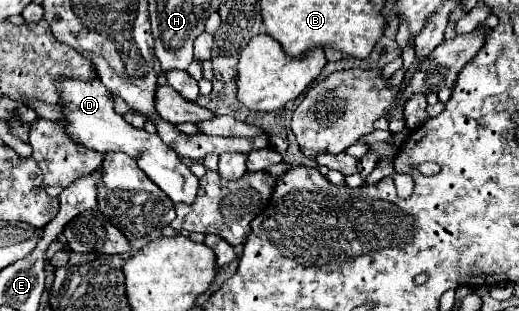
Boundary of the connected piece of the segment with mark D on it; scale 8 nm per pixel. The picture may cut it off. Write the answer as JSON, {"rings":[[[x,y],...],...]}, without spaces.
{"rings":[[[62,79],[58,83],[58,89],[62,91],[62,105],[64,105],[64,121],[66,129],[78,143],[100,151],[100,153],[122,152],[130,157],[138,159],[138,167],[174,201],[174,203],[192,203],[198,189],[198,179],[194,173],[180,161],[178,153],[162,143],[162,139],[156,133],[146,133],[144,129],[130,127],[130,123],[124,121],[118,113],[114,113],[112,97],[106,87],[94,79],[92,83],[74,81],[74,79]]]}

